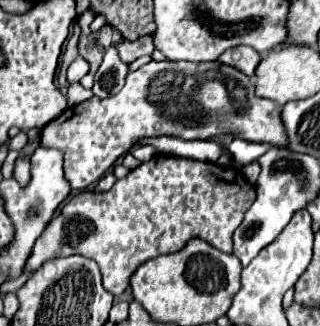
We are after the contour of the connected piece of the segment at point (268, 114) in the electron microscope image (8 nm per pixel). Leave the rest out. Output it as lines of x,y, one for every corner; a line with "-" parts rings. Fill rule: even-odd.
150,61
138,71
128,73
126,85
118,95
108,99
92,97
72,109
68,107
58,119
44,127
40,145
62,151
66,179
72,183
72,191
82,191
96,183
140,137
176,135
182,139
212,139
220,133
232,133
248,141
286,145
280,105
254,95
252,79
242,71
236,71
236,67
218,61
-
188,103
194,107
194,125
190,119
192,107
-
166,113
190,123
182,125

